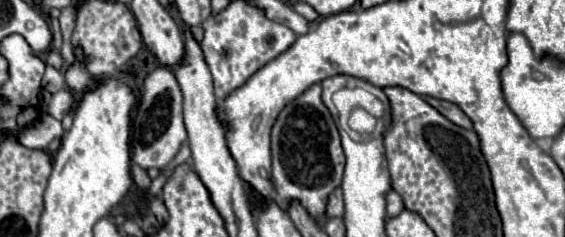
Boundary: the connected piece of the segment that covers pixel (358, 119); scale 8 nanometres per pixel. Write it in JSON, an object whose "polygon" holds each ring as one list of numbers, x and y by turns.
{"polygon":[[360,108,354,110,352,116,350,116,350,128,360,132,360,134,364,134,364,136,372,134,376,130,376,124,378,124,378,120,374,116,370,116,368,112,360,110]]}

